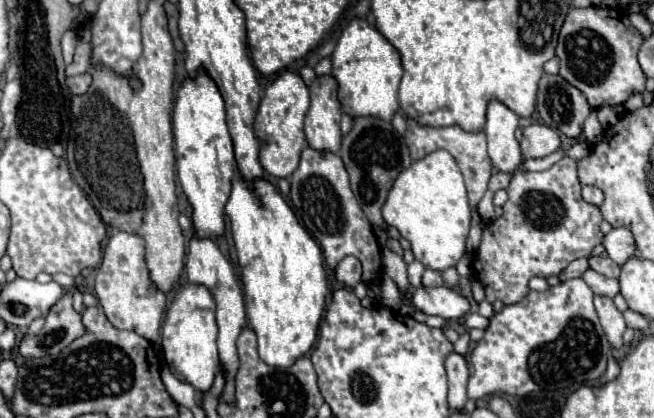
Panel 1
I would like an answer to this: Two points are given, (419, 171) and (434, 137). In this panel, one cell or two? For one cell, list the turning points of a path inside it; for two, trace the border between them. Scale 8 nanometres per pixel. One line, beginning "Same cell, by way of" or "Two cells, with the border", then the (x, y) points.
Two cells, with the border (413, 161), (420, 160), (420, 158), (424, 158), (424, 156), (441, 149), (447, 150), (452, 154), (462, 173), (471, 208)

